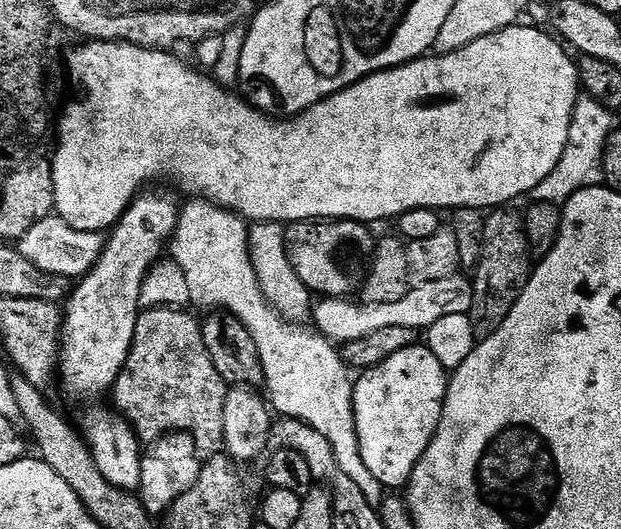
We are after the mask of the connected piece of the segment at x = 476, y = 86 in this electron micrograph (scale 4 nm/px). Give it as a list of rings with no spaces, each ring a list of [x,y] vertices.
[[[525,25],[508,26],[506,30],[483,36],[475,40],[475,44],[467,44],[467,48],[459,48],[450,54],[416,58],[414,62],[404,62],[402,66],[381,70],[378,74],[368,74],[366,78],[360,78],[354,86],[346,86],[344,90],[322,98],[319,104],[309,106],[296,118],[284,120],[270,118],[262,110],[255,109],[240,93],[232,94],[229,91],[232,89],[226,88],[208,73],[172,58],[169,50],[152,50],[130,42],[86,41],[81,44],[85,46],[77,46],[69,54],[69,99],[65,102],[65,111],[62,112],[61,123],[57,126],[57,151],[54,152],[53,158],[51,157],[56,213],[67,224],[71,224],[71,228],[108,231],[125,215],[125,209],[133,199],[148,187],[145,185],[161,177],[170,178],[183,193],[189,194],[185,196],[200,196],[206,202],[213,202],[216,206],[240,214],[250,223],[288,224],[349,218],[353,222],[374,224],[373,222],[381,222],[384,218],[396,219],[413,209],[452,212],[471,208],[485,212],[490,208],[508,207],[520,194],[532,195],[534,188],[543,184],[543,180],[547,180],[547,176],[551,176],[551,172],[559,164],[563,148],[567,148],[573,109],[582,93],[574,55],[552,33],[544,34],[533,26]]]

